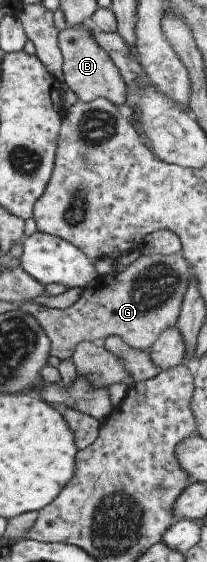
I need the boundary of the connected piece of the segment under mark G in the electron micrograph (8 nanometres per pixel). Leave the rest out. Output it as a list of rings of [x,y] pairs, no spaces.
[[[180,253],[170,255],[141,255],[121,272],[113,271],[97,275],[83,287],[79,298],[63,309],[23,302],[19,310],[29,313],[39,323],[50,342],[49,354],[60,361],[70,358],[75,346],[81,341],[101,342],[106,336],[118,336],[128,347],[136,351],[147,351],[165,329],[175,326],[182,298],[188,289],[190,266]]]

